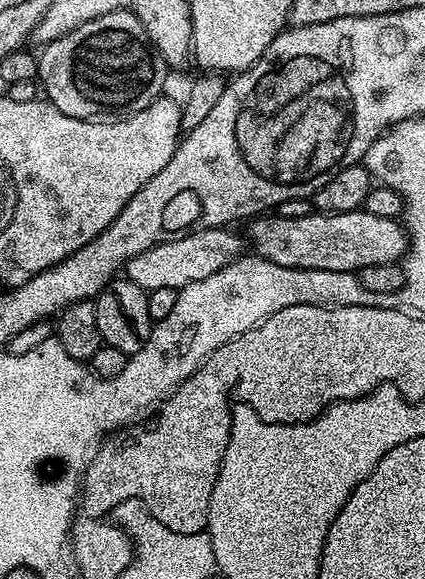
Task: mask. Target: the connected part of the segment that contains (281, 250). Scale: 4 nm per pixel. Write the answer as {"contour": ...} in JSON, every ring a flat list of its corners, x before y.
{"contour":[[362,208,344,214,312,212,300,218,267,217,271,216,256,217,250,223,252,251,285,268,357,272,369,268,369,264,398,263,409,249,408,235,396,219,373,216]]}

